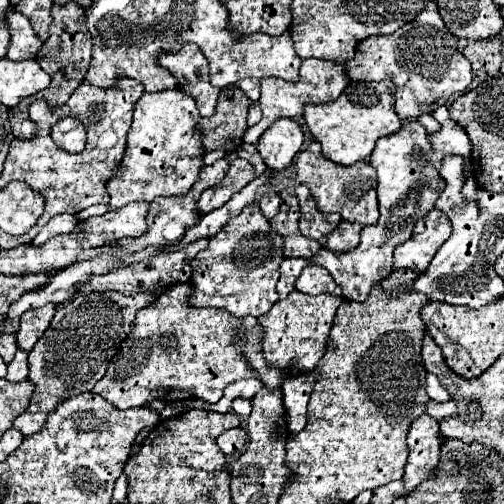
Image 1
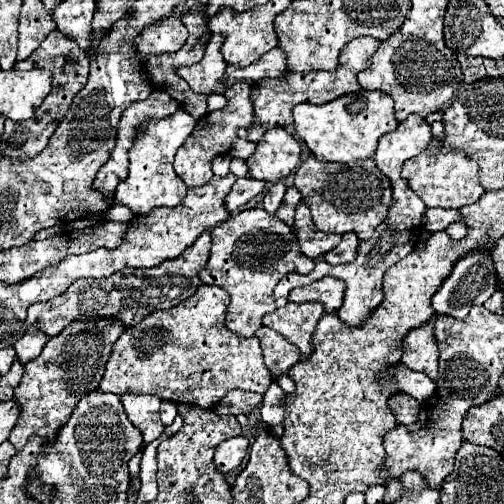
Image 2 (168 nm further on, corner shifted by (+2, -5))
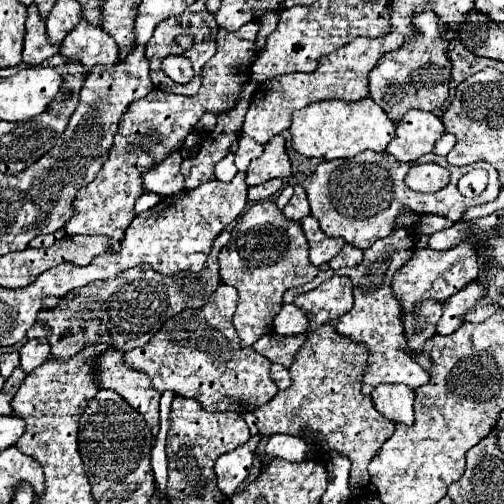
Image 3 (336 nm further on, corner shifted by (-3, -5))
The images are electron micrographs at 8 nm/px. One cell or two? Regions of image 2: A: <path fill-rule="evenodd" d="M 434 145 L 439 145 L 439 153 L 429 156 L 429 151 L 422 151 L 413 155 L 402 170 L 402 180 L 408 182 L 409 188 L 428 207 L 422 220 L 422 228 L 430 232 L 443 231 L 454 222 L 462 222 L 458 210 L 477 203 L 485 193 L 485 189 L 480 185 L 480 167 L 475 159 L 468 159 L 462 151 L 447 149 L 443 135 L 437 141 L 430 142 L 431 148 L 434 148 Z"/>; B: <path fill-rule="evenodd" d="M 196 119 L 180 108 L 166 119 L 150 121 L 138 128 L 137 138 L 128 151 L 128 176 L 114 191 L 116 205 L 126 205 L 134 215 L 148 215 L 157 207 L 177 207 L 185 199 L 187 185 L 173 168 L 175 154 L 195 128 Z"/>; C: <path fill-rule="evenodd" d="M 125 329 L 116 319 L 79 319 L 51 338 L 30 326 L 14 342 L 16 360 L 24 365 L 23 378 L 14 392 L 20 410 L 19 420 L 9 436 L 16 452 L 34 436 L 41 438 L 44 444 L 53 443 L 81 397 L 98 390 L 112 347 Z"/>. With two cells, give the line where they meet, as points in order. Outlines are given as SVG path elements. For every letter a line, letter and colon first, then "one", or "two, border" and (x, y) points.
A: two, border (428, 208), (441, 207), (455, 208), (457, 210)
B: one
C: two, border (48, 338), (39, 354), (24, 365)

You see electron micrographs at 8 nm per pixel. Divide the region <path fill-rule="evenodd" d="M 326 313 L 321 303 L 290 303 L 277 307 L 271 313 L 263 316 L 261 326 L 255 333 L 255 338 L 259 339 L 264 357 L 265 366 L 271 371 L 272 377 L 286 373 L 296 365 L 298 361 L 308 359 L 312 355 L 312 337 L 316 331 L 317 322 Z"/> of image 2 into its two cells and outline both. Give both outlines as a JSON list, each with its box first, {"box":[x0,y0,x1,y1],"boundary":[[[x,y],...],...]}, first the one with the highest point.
[{"box":[263,303,326,360],"boundary":[[[290,303],[277,307],[263,316],[263,326],[279,333],[292,343],[300,354],[300,360],[312,355],[312,337],[317,322],[326,313],[321,303]]]},{"box":[254,326,300,379],"boundary":[[[261,326],[254,336],[260,341],[265,366],[274,379],[280,374],[288,374],[289,369],[300,361],[297,348],[279,333]]]}]

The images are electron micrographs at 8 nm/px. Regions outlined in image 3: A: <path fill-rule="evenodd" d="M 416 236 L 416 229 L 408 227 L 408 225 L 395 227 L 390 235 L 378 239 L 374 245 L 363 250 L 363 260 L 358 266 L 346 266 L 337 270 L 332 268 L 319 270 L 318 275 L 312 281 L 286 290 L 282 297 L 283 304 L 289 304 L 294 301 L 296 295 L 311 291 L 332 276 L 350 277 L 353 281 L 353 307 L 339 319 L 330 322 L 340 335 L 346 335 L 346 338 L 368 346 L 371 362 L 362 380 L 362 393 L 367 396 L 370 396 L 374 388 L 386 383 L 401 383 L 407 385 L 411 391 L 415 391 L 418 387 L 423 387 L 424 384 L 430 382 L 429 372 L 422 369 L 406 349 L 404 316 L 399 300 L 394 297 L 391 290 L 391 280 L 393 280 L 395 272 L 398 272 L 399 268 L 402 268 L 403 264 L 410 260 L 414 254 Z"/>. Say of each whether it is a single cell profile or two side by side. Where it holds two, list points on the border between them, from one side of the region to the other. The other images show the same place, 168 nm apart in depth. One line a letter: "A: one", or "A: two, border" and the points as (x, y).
A: one

